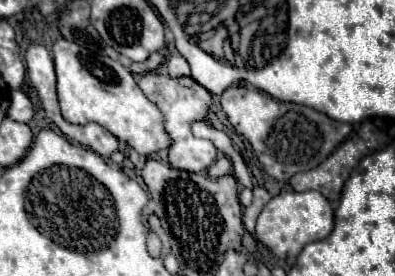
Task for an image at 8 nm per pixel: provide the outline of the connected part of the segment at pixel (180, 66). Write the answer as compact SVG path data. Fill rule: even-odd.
M173 56L167 60L167 72L169 72L169 76L179 78L179 76L189 76L191 68L183 56Z

